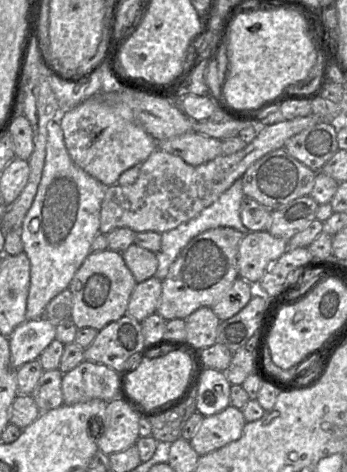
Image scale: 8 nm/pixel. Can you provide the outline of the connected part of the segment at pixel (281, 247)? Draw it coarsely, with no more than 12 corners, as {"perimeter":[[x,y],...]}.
{"perimeter":[[249,231],[239,243],[239,277],[258,284],[287,241]]}

